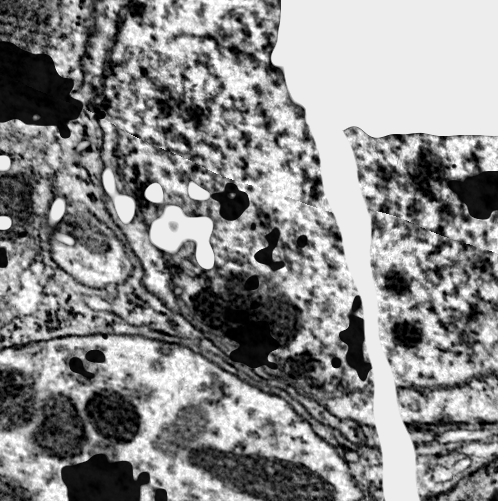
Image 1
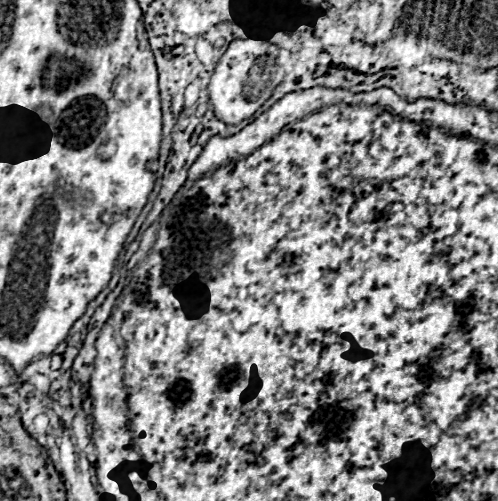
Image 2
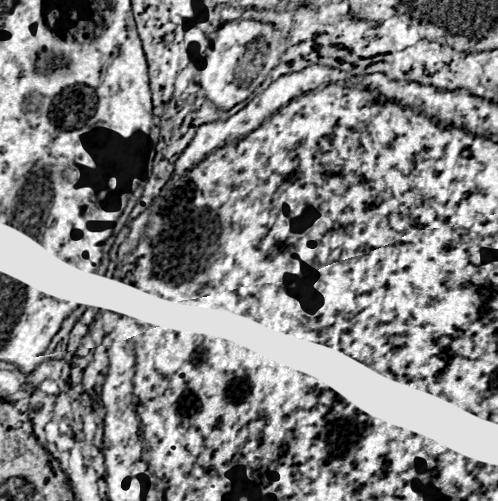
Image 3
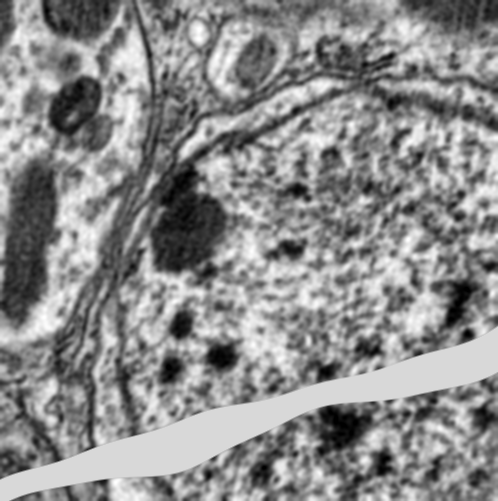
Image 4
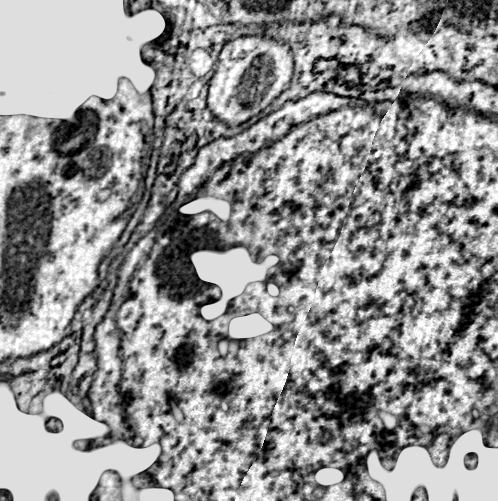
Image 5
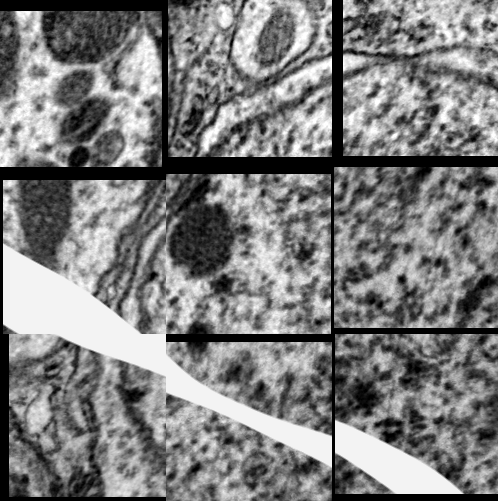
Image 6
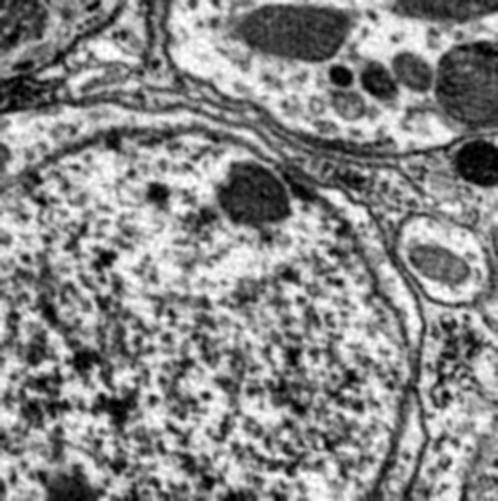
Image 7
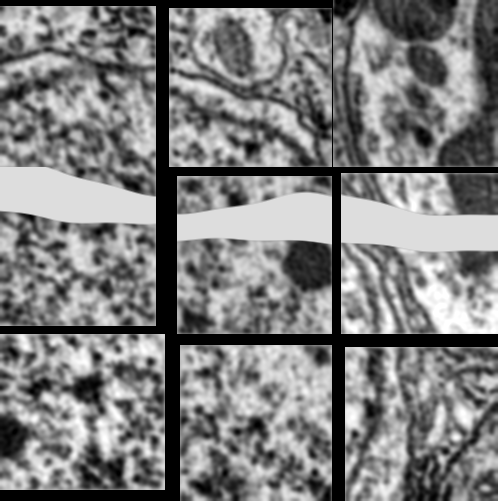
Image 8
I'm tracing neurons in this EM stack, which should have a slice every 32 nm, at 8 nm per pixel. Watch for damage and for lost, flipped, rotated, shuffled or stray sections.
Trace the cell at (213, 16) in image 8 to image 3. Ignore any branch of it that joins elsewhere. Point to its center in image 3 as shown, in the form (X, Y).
(240, 62)

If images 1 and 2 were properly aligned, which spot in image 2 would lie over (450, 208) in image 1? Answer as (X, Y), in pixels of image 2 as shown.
(299, 446)

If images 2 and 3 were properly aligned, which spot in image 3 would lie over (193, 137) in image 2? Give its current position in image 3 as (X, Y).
(183, 127)

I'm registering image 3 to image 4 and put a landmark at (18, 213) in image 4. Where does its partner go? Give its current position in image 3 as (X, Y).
(16, 199)

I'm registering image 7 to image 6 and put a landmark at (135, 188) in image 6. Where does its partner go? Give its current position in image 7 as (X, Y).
(307, 124)

